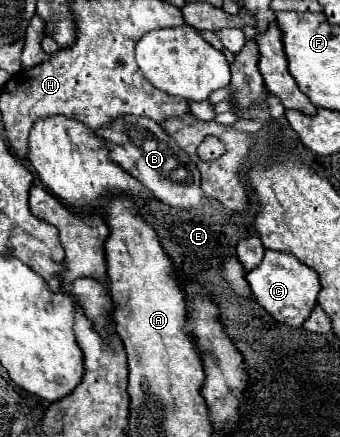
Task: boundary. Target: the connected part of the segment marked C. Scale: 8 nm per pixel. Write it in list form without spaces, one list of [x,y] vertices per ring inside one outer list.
[[[266,251],[262,263],[252,269],[246,275],[250,289],[256,297],[256,301],[280,323],[290,325],[290,327],[302,327],[306,317],[312,313],[316,307],[316,297],[320,293],[320,281],[318,273],[298,259],[290,257],[288,253],[276,253],[276,251]]]

